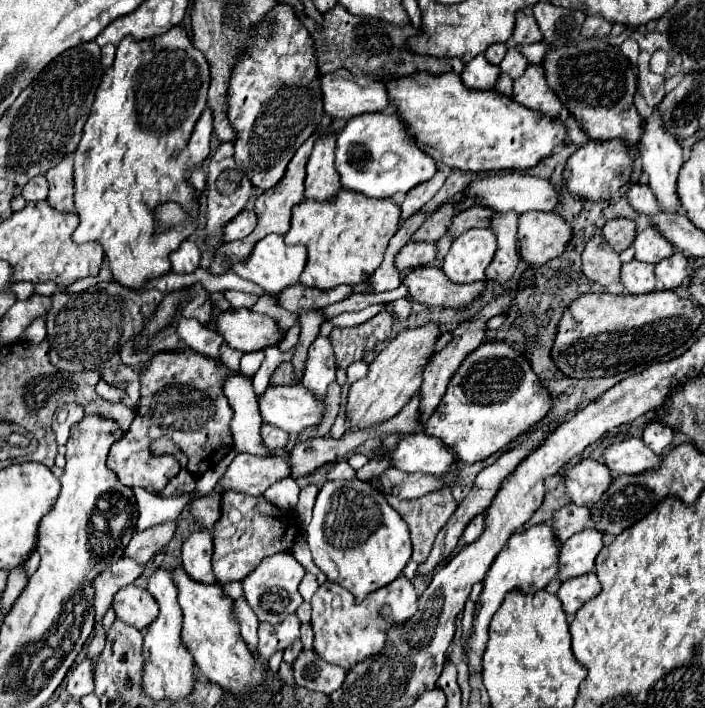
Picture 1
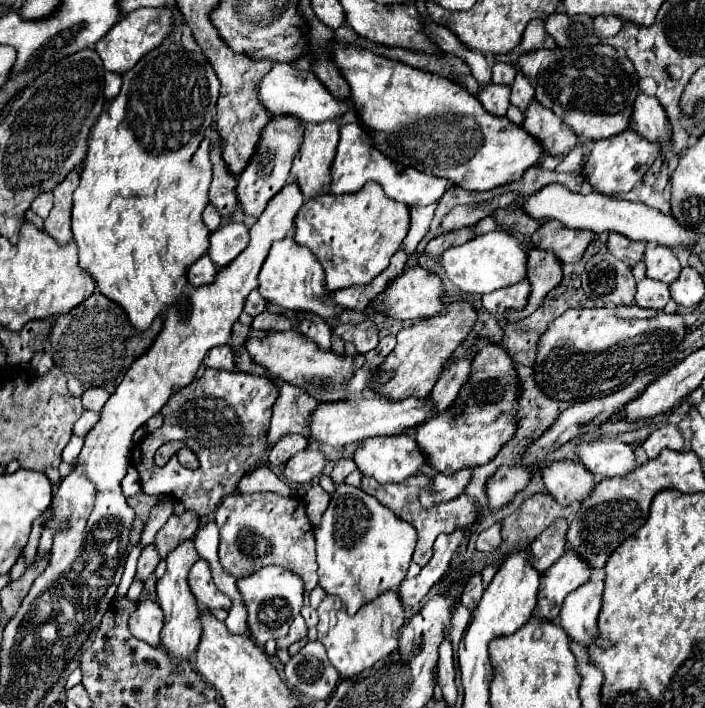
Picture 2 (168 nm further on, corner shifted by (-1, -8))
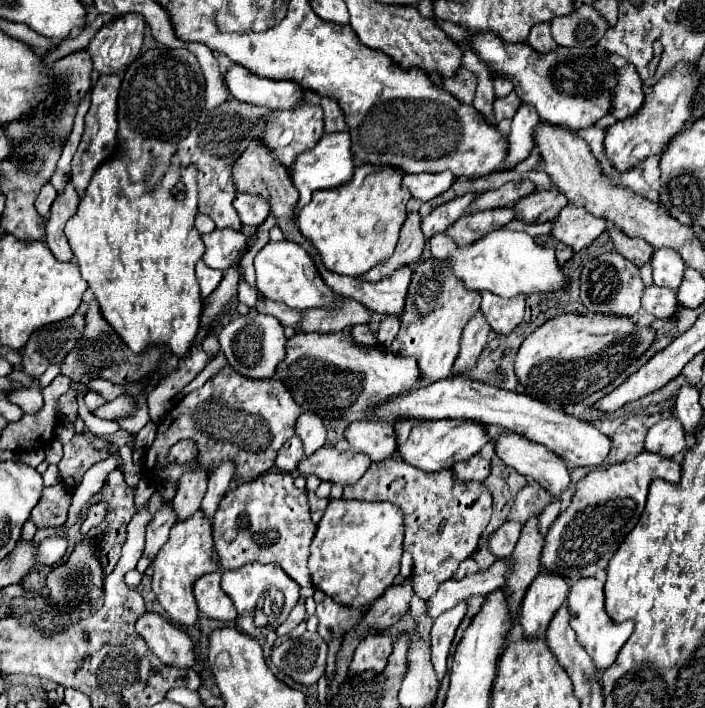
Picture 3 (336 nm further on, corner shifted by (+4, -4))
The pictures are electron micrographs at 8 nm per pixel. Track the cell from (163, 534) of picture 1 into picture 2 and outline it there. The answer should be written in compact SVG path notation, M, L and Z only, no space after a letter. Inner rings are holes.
M193 511L169 517L169 521L159 529L155 537L155 545L161 557L165 557L179 541L193 537L197 533L197 527L199 527L199 515Z

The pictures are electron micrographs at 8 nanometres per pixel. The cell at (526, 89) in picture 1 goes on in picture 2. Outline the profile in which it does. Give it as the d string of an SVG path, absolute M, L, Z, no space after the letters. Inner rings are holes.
M533 101L527 109L523 129L533 135L549 155L565 157L577 145L577 135L561 123L555 113L541 107L537 101Z

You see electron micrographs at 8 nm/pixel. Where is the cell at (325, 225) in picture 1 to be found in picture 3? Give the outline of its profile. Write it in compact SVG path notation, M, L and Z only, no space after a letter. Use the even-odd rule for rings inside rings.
M360 165L348 185L314 193L312 201L298 211L298 229L320 253L328 271L360 277L390 259L406 219L406 203L412 197L400 187L402 177L404 173L396 167Z

